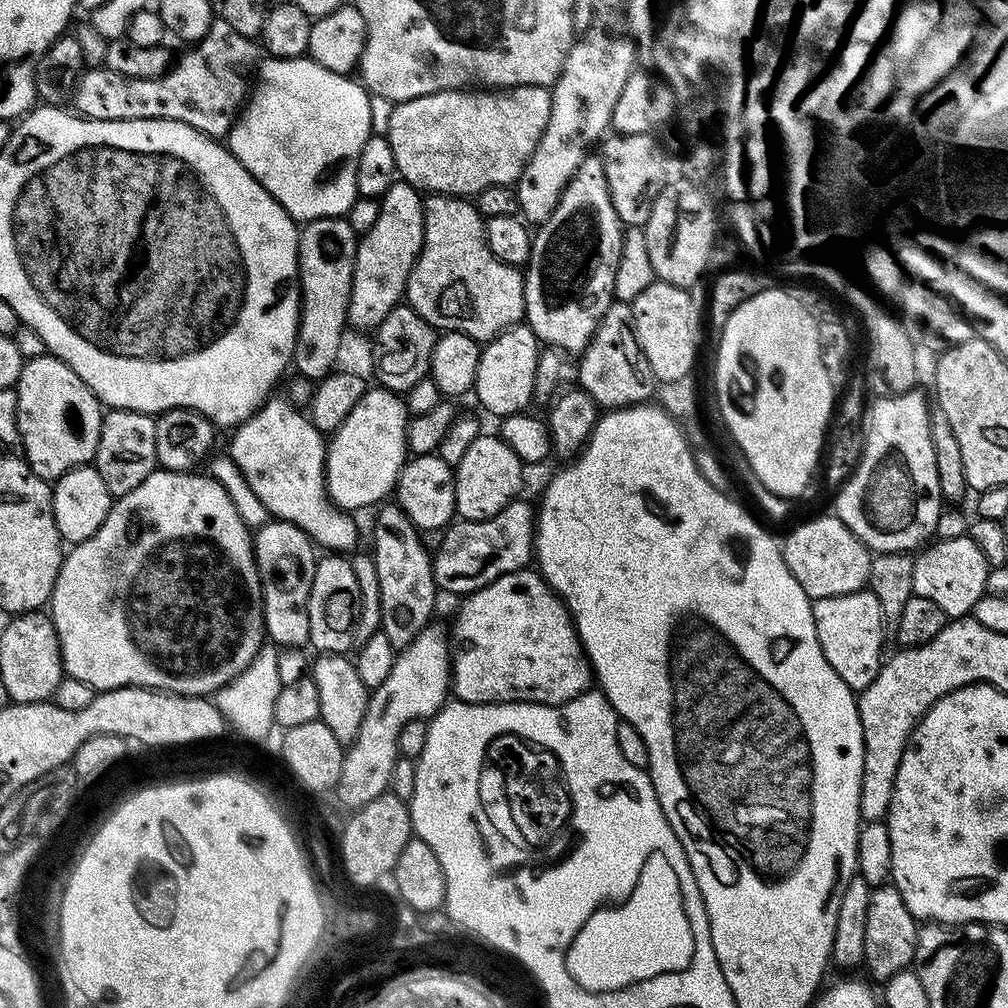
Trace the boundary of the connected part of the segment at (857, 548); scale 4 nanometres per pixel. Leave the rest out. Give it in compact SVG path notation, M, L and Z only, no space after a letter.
M834 514L797 523L782 540L784 561L798 586L813 601L859 592L868 583L870 549Z

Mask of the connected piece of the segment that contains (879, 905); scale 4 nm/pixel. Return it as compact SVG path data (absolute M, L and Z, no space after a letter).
M880 886L871 893L868 902L868 913L866 914L866 938L864 939L864 959L862 961L863 967L868 967L868 972L874 979L879 982L887 982L890 978L894 978L899 972L905 971L916 959L916 945L918 943L918 921L915 916L910 914L910 910L906 910L906 902L902 898L902 894L895 888L895 886Z

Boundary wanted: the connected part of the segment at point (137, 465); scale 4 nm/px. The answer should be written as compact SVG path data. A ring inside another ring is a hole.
M118 408L103 413L94 466L98 474L102 474L102 482L106 482L113 497L125 496L127 492L146 482L150 473L157 471L155 424L155 419L149 413L131 412L129 408Z

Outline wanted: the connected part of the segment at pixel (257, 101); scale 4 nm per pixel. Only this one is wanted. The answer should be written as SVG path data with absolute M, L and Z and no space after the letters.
M307 55L298 58L268 56L258 65L254 91L247 97L236 123L228 131L226 147L293 220L307 222L327 216L347 217L352 203L358 200L358 154L362 154L362 146L374 132L369 99L364 85L351 75L326 70Z

